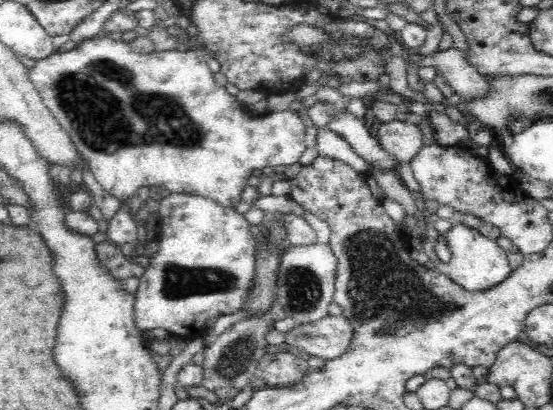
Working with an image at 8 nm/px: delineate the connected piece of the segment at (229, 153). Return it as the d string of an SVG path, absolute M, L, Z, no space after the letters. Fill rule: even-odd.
M101 33L84 40L69 52L60 54L56 51L51 56L38 60L32 68L27 70L26 75L38 90L39 95L44 100L43 103L50 109L54 119L65 132L69 133L78 149L78 153L82 153L82 157L86 157L86 160L90 163L90 168L94 171L96 180L104 190L107 190L112 196L116 196L120 201L136 197L138 188L142 188L142 186L160 186L162 189L169 190L170 193L202 196L226 208L236 207L241 201L240 194L248 186L248 180L250 180L254 170L262 170L266 166L296 164L300 160L300 154L306 149L306 145L304 145L306 124L304 124L304 120L298 112L272 110L262 118L250 118L250 114L246 110L246 104L240 102L235 96L226 91L225 86L220 86L215 81L214 73L208 67L204 50L189 49L187 52L179 52L175 49L165 52L155 51L151 54L139 54L133 52L128 43L109 38L109 36Z

